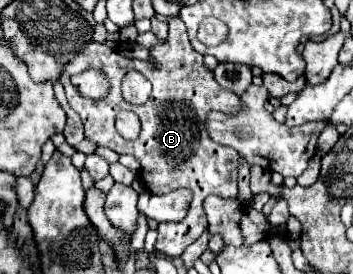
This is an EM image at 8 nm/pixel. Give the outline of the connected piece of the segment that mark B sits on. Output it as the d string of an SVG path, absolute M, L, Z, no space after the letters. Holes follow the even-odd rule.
M179 18L169 20L169 38L165 44L155 46L151 50L151 56L159 62L159 70L155 70L149 62L143 60L129 60L127 56L121 56L117 48L109 48L99 42L89 42L87 48L81 52L81 64L67 64L65 74L61 78L67 100L71 108L81 116L85 124L85 138L97 142L99 146L107 146L115 150L117 154L133 154L141 164L141 178L149 192L153 194L167 194L177 188L187 188L193 194L191 200L191 212L181 222L163 222L159 224L157 232L157 244L155 250L167 254L167 256L181 256L183 250L195 242L201 232L205 230L205 210L203 200L211 194L221 198L233 198L237 196L237 166L239 166L239 154L233 148L215 144L205 128L205 116L209 110L219 112L237 112L241 108L239 96L219 96L223 90L221 84L213 78L213 72L203 64L203 56L193 50L187 38L185 24ZM85 70L97 70L105 74L111 90L101 100L91 100L81 96L81 92L71 84L69 76L81 74ZM131 70L143 72L143 76L153 84L155 94L151 94L149 102L141 106L131 106L121 96L121 80ZM121 110L131 110L141 120L141 136L133 142L123 140L115 130L115 116Z

